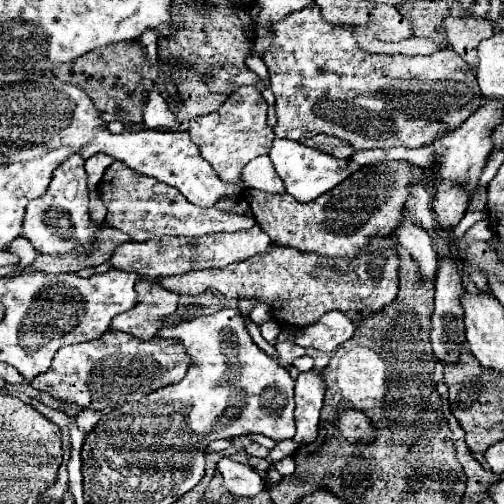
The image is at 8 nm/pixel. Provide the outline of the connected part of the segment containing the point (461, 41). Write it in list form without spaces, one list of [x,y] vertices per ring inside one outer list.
[[[450,17],[442,21],[442,31],[448,37],[448,45],[470,65],[476,67],[478,43],[492,37],[494,29],[488,21],[478,21],[472,17]]]

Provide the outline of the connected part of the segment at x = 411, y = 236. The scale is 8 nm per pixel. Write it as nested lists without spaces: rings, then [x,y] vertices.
[[[404,213],[404,221],[400,223],[400,229],[396,229],[396,237],[398,243],[410,251],[412,259],[420,267],[420,273],[434,281],[434,273],[438,269],[438,255],[434,251],[434,243],[428,231],[420,229],[420,225],[416,225],[408,217],[408,213]]]

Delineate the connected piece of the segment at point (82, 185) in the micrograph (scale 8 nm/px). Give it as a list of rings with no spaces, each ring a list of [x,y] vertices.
[[[72,155],[64,161],[52,175],[46,195],[28,203],[26,219],[24,219],[24,237],[34,245],[38,253],[48,255],[68,255],[76,247],[90,249],[100,227],[92,225],[88,215],[88,191],[86,191],[85,160],[80,155]]]

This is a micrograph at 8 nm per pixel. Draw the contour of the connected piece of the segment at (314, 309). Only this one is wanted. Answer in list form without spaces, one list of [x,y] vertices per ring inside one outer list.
[[[372,237],[354,261],[332,261],[314,253],[300,253],[292,247],[270,245],[268,253],[224,269],[204,269],[180,277],[160,277],[158,281],[164,289],[178,295],[200,295],[212,289],[220,291],[226,299],[258,299],[272,309],[272,315],[286,309],[286,327],[310,327],[328,311],[342,311],[348,319],[358,321],[380,313],[398,295],[400,261],[392,237]]]

